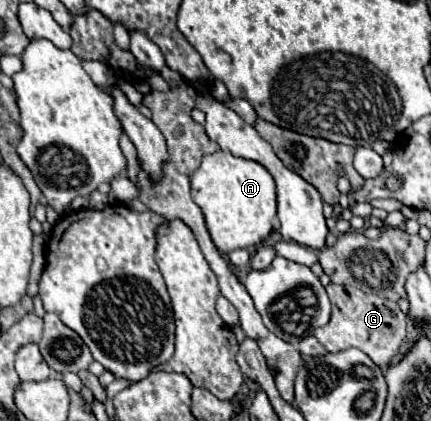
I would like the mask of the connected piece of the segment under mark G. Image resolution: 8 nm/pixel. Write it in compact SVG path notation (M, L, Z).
M329 283L325 289L331 299L333 313L331 313L331 321L325 327L313 331L315 337L321 341L321 345L331 353L357 347L363 353L367 353L375 365L379 365L381 369L387 367L393 361L393 357L399 353L399 347L405 339L407 317L403 315L399 305L395 301L381 299L379 295L367 295L361 289L349 285Z

